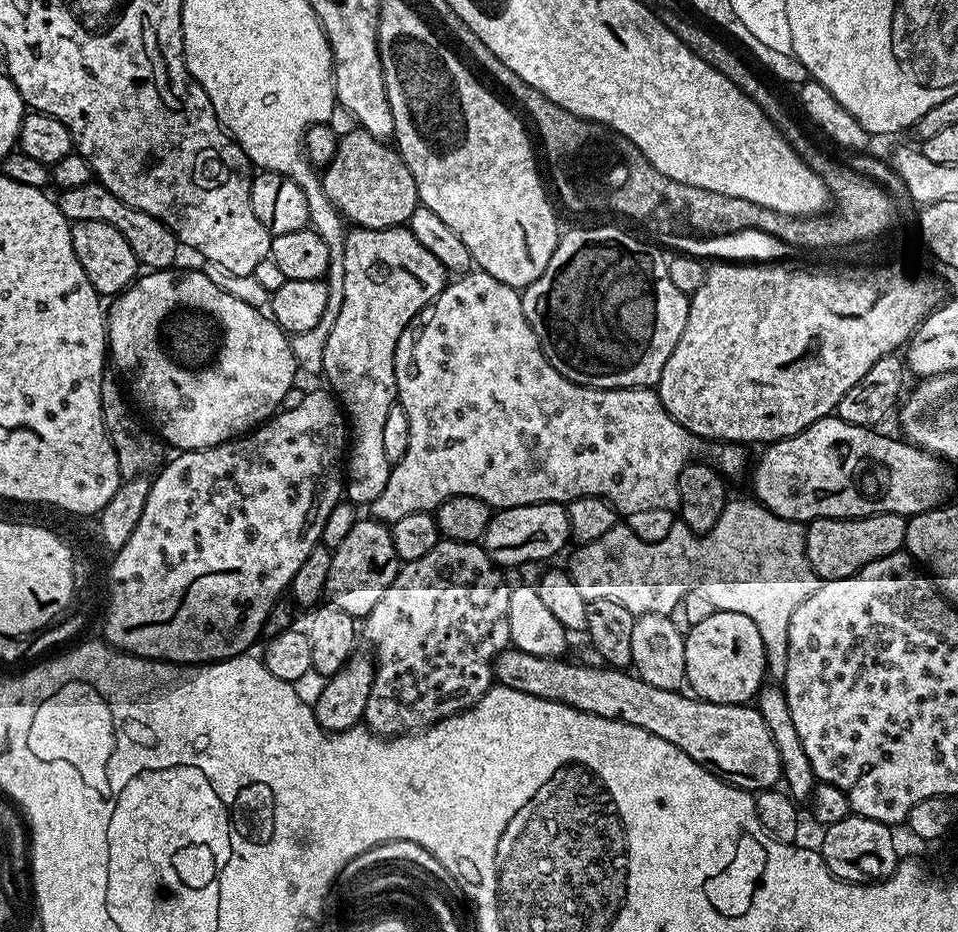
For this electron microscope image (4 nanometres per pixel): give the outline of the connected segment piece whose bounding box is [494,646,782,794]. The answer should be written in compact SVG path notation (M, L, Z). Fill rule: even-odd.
M509 646L496 658L494 665L494 680L495 683L502 688L518 690L519 692L525 692L526 694L537 696L543 700L553 700L559 704L568 704L570 707L578 709L579 712L594 714L595 716L601 716L602 718L610 718L611 720L622 722L623 724L638 726L642 730L650 730L650 734L658 734L658 738L666 738L666 742L678 746L678 750L682 750L690 758L694 758L694 762L698 762L701 768L706 768L710 772L715 772L717 776L727 780L732 787L742 788L745 792L751 792L753 794L757 792L765 792L768 788L775 788L781 783L782 777L780 774L780 755L778 754L778 746L774 746L774 738L770 734L770 726L766 726L766 722L762 718L759 707L749 706L748 704L715 704L709 700L699 699L692 694L684 696L685 693L683 691L658 689L656 686L644 682L637 674L633 674L631 671L622 668L609 668L607 666L599 667L600 668L591 668L588 664L571 664L571 662L568 661L568 658L553 658L550 656L526 654L522 650Z

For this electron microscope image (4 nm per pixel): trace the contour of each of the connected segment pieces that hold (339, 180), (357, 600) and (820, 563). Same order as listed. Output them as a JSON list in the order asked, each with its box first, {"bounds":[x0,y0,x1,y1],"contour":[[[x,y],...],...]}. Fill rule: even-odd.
[{"bounds":[323,127,420,228],"contour":[[[361,127],[339,137],[334,158],[323,165],[326,198],[334,202],[341,216],[357,228],[399,228],[407,225],[420,204],[414,174],[391,143],[371,136]]]},{"bounds":[324,518,402,618],"contour":[[[375,518],[367,519],[357,519],[350,534],[346,534],[346,538],[342,538],[340,545],[332,552],[330,572],[324,588],[327,599],[338,606],[338,610],[346,610],[346,614],[357,618],[367,616],[374,606],[378,606],[378,598],[386,594],[402,567],[394,550],[391,527]]]},{"bounds":[804,512,907,581],"contour":[[[889,512],[847,520],[813,520],[807,525],[804,534],[808,561],[821,581],[846,578],[862,570],[862,566],[878,558],[886,558],[886,554],[901,551],[904,548],[907,525],[905,517]]]}]

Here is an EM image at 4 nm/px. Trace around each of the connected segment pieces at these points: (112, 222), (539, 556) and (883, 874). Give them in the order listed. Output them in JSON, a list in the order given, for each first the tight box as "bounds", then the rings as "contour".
[{"bounds":[58,182,182,270],"contour":[[[89,182],[82,186],[63,189],[59,193],[58,203],[64,211],[64,217],[72,224],[78,222],[106,222],[106,226],[114,226],[126,242],[130,242],[130,250],[134,250],[134,258],[148,270],[168,270],[173,267],[176,255],[182,252],[182,245],[174,233],[158,218],[146,214],[142,210],[134,210],[134,206],[126,206],[122,198],[114,198],[106,186],[98,182]]]},{"bounds":[482,504,572,569],"contour":[[[531,504],[530,506],[514,506],[513,508],[501,508],[499,510],[493,511],[492,520],[486,526],[484,531],[484,538],[482,541],[482,547],[488,552],[488,557],[499,564],[501,569],[506,569],[508,567],[521,567],[527,566],[526,564],[532,564],[535,560],[548,560],[551,556],[556,556],[564,548],[564,543],[569,543],[570,537],[572,535],[572,527],[568,521],[568,509],[563,504]]]},{"bounds":[818,814,898,884],"contour":[[[849,814],[842,822],[834,822],[823,829],[824,837],[818,843],[818,851],[832,875],[851,884],[871,884],[877,880],[885,880],[898,863],[896,856],[896,840],[892,837],[893,829],[882,822],[874,822],[874,818]]]}]

